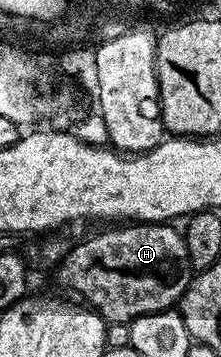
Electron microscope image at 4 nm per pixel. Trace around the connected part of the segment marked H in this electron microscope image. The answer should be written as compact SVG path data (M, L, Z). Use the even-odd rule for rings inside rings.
M127 223L124 224L124 229L111 229L108 233L99 233L96 237L91 237L88 241L72 244L69 255L65 255L65 259L57 266L57 274L72 289L75 293L80 293L84 297L82 300L86 302L90 308L94 309L104 321L108 323L130 323L135 318L145 315L146 313L156 313L162 309L172 308L182 298L183 292L186 291L187 286L190 285L193 276L191 267L191 260L187 254L185 247L185 239L182 232L171 223Z

